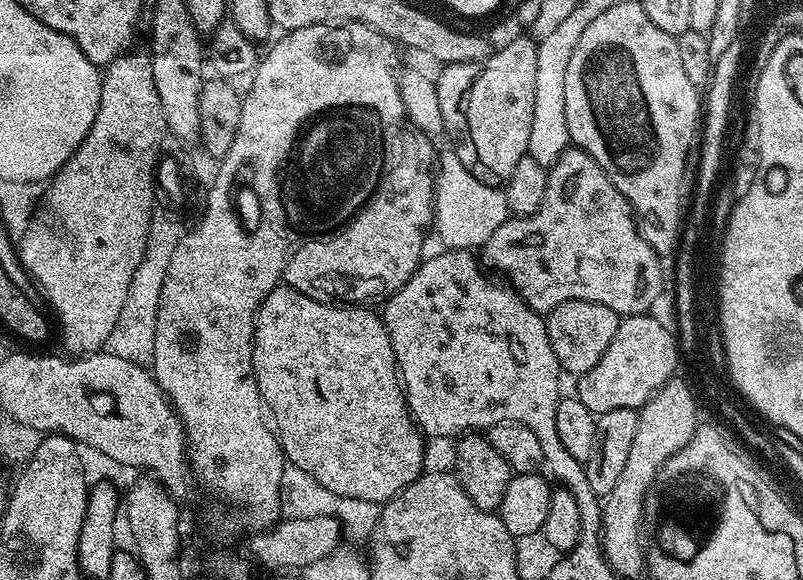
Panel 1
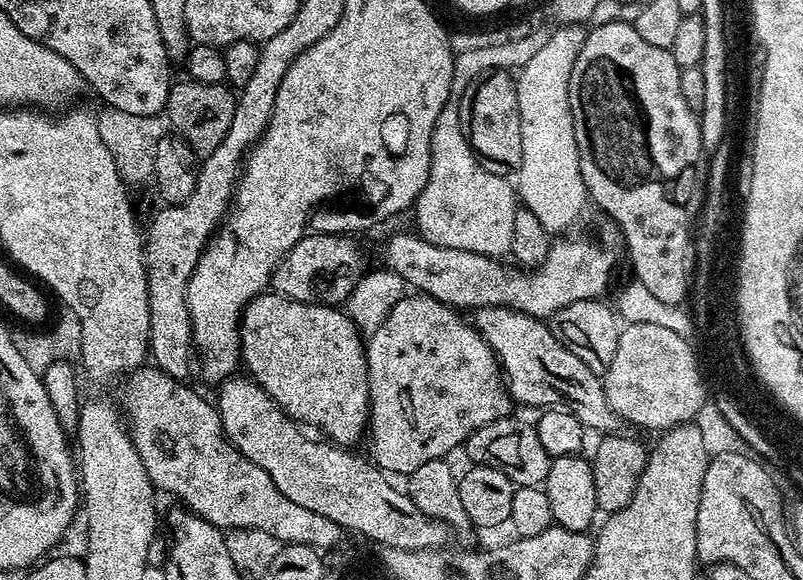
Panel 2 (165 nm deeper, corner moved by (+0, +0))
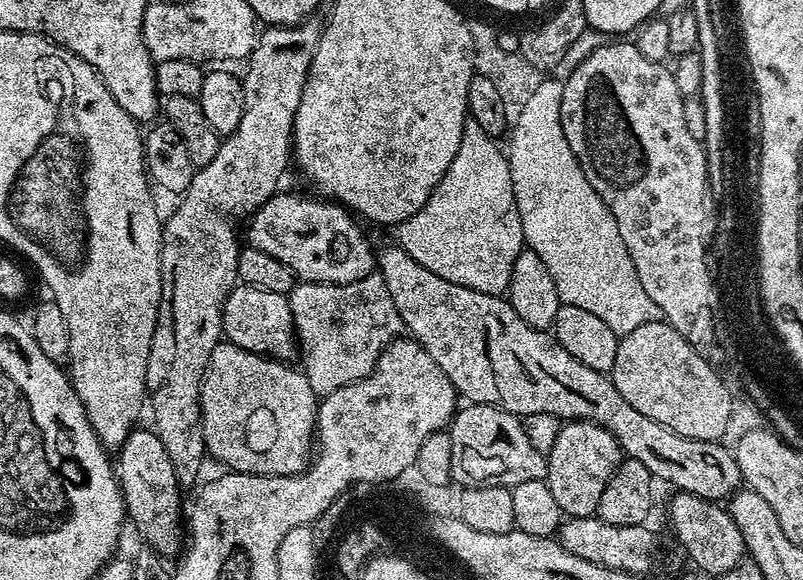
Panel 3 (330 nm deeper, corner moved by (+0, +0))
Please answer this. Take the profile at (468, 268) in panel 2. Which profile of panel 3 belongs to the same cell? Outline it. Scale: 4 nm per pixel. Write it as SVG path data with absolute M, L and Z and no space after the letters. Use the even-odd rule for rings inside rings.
M283 194L270 197L247 221L247 243L270 258L278 258L300 282L344 284L373 275L378 256L374 250L372 253L367 234L356 225L357 217L335 202L315 199Z

